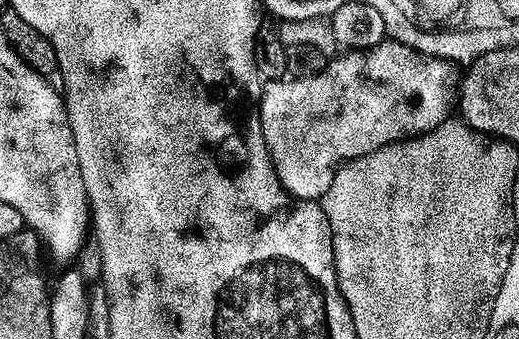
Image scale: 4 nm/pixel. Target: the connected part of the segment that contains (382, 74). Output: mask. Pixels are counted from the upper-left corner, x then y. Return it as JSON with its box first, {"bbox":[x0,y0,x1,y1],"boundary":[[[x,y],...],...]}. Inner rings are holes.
{"bbox":[259,39,457,201],"boundary":[[[384,39],[380,45],[372,49],[340,52],[334,59],[328,60],[327,66],[317,75],[266,82],[263,86],[263,98],[259,101],[259,118],[261,119],[261,131],[265,135],[265,147],[269,151],[273,167],[277,171],[277,179],[286,187],[292,198],[301,201],[319,201],[325,195],[325,191],[329,191],[329,183],[333,183],[333,175],[339,166],[346,165],[347,162],[357,159],[361,155],[369,155],[386,145],[392,145],[394,141],[405,141],[433,131],[433,127],[437,127],[442,121],[448,120],[452,116],[453,106],[457,101],[457,72],[455,73],[455,69],[456,66],[445,59],[430,57],[400,41]]]}

